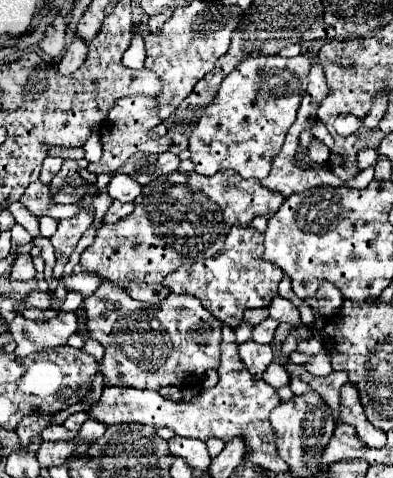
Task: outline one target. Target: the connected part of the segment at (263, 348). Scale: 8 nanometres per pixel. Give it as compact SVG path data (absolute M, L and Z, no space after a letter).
M248 340L244 344L238 346L240 358L246 364L246 368L250 370L250 374L258 380L262 380L264 370L270 366L270 362L274 360L274 352L268 344L258 344L254 340Z

